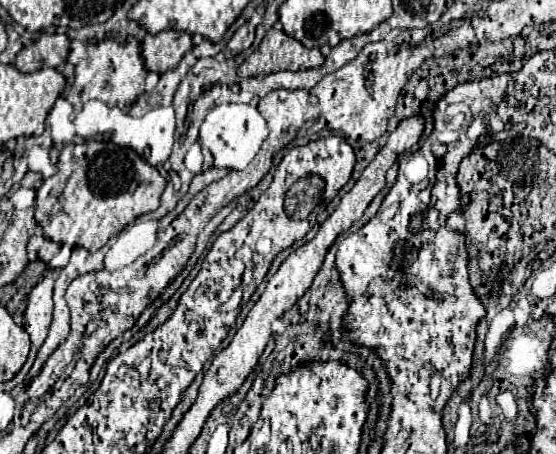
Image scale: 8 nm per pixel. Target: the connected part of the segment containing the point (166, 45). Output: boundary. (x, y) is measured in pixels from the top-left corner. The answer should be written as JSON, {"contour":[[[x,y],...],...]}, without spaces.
{"contour":[[[165,30],[159,34],[147,34],[143,38],[143,62],[147,70],[163,74],[177,68],[183,54],[193,48],[191,34]]]}

